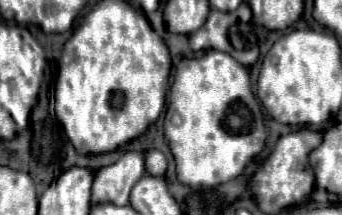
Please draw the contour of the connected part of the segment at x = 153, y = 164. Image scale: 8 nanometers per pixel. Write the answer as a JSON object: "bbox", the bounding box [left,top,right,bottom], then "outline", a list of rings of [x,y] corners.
{"bbox":[146,150,166,176],"outline":[[[148,150],[146,152],[146,172],[152,176],[164,176],[166,156],[160,150]]]}

